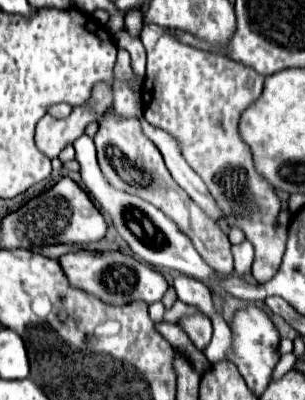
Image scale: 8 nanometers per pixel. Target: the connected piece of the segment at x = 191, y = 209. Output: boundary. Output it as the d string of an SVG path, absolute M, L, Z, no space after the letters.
M106 113L102 117L102 123L98 123L94 143L98 149L100 169L116 189L138 195L140 199L158 207L166 217L170 217L178 225L178 229L184 231L184 235L190 235L194 249L214 269L216 275L224 277L234 273L234 261L230 251L232 245L226 233L212 219L206 219L206 215L202 215L202 209L186 195L186 191L182 191L182 187L178 187L178 183L174 183L170 171L166 171L160 151L142 133L138 119L118 119L114 113Z

